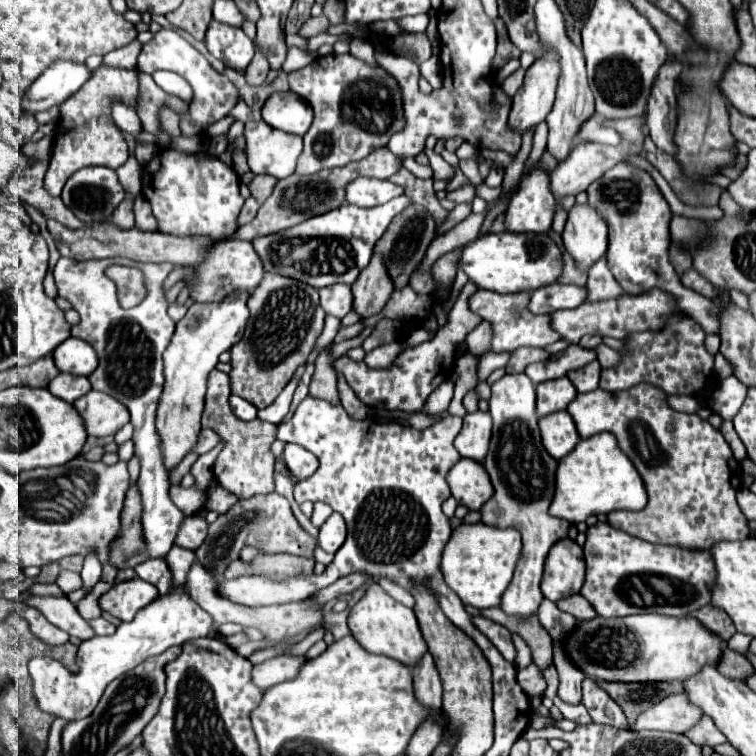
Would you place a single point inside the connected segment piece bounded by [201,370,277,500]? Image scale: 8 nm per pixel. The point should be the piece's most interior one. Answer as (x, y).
(244, 467)

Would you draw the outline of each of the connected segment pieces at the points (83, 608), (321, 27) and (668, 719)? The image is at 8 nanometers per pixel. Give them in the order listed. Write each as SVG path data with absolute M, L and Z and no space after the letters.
M99 581L87 596L81 599L77 604L77 610L86 621L99 618L102 610L99 607L99 597L112 588L114 583Z
M319 16L319 18L309 18L307 22L305 22L305 26L301 28L301 38L311 38L311 36L315 36L315 34L321 34L321 32L325 32L327 30L327 26L329 26L329 20L325 18L325 16Z
M671 694L663 698L661 702L653 704L637 722L633 724L631 730L667 730L667 732L679 732L683 734L689 730L703 712L693 706L685 694Z

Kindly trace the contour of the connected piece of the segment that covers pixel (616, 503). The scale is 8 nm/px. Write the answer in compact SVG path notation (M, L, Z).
M601 432L581 440L573 452L559 460L555 498L549 508L551 516L579 524L589 516L609 514L613 510L643 510L645 506L645 482L639 478L637 468L627 458L627 454L617 446L617 438L613 438L613 434Z

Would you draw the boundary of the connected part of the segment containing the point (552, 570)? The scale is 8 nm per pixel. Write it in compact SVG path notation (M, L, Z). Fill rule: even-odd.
M565 538L557 542L545 560L545 574L541 580L541 592L545 598L559 602L563 598L579 594L585 582L585 558L583 548L577 542Z

